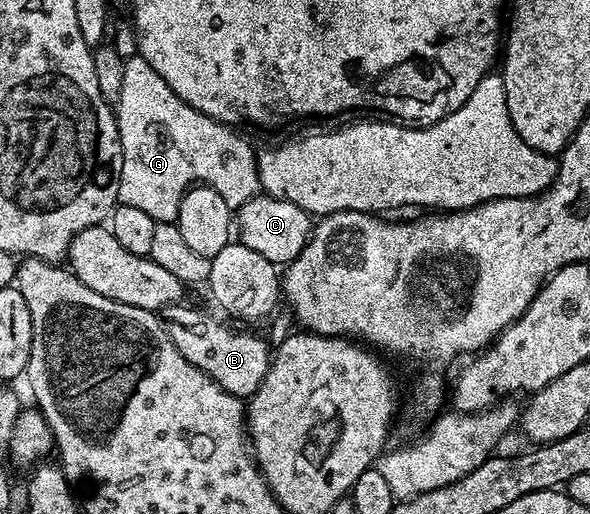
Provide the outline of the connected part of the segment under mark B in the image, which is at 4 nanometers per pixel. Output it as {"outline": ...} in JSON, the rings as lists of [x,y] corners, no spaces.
{"outline":[[[183,302],[171,303],[169,307],[160,308],[158,312],[170,341],[174,341],[174,349],[178,349],[178,353],[182,353],[182,357],[186,357],[190,365],[202,369],[202,373],[206,373],[215,383],[222,385],[226,393],[247,400],[260,388],[268,372],[269,340],[264,337],[259,339],[248,331],[235,331],[204,311],[184,306]]]}

